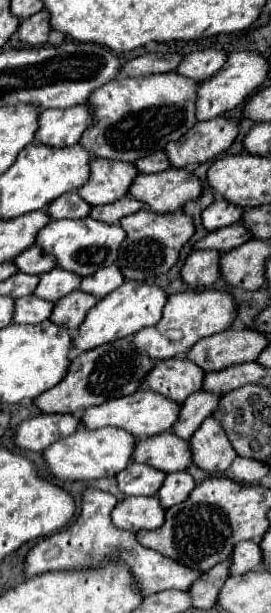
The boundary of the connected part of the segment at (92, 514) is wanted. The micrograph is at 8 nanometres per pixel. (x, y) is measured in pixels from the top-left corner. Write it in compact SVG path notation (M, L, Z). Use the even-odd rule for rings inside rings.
M84 489L80 517L72 525L40 541L28 553L26 563L24 563L26 575L32 577L32 575L46 573L46 571L58 571L58 569L88 569L88 567L98 565L100 561L114 559L114 561L124 561L132 569L132 573L136 575L138 587L144 591L144 595L152 595L152 593L166 591L166 589L188 591L202 573L196 573L194 569L188 569L186 565L178 565L178 561L172 561L170 557L164 557L162 553L142 547L136 541L136 535L132 531L116 529L110 519L110 513L116 507L116 503L118 499L112 493L104 493L98 489Z

